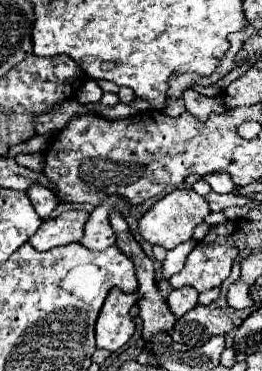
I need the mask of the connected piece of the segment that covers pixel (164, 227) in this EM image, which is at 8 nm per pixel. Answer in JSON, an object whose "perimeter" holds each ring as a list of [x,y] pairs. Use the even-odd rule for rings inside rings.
{"perimeter":[[[174,189],[166,197],[158,199],[138,221],[138,231],[140,235],[150,243],[150,245],[162,245],[164,249],[174,249],[180,243],[186,243],[192,239],[194,227],[202,223],[202,219],[210,215],[208,203],[204,203],[204,197],[194,193],[192,189]]]}

